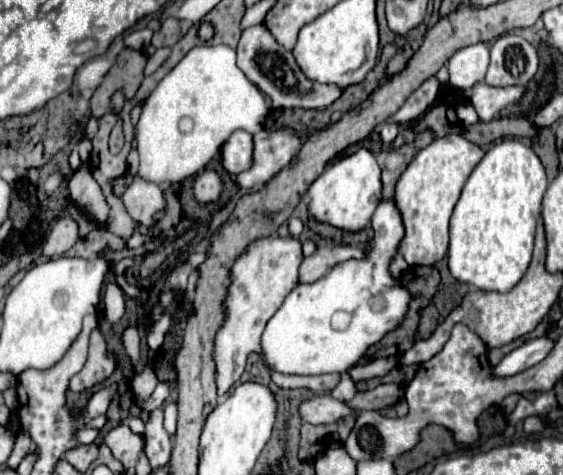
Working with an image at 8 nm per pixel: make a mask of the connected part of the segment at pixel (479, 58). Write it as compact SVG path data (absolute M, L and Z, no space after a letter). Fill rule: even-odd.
M473 44L467 48L457 50L449 60L447 68L451 74L451 86L459 90L469 90L477 82L485 80L489 68L489 46L487 44Z

